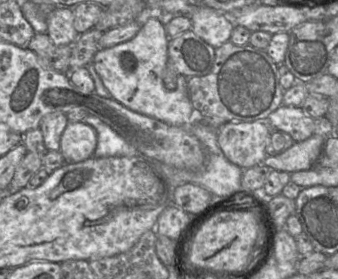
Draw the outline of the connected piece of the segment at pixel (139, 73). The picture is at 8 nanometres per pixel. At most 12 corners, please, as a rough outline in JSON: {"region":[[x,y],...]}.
{"region":[[151,17],[91,64],[112,99],[167,124],[200,121],[169,39]]}

